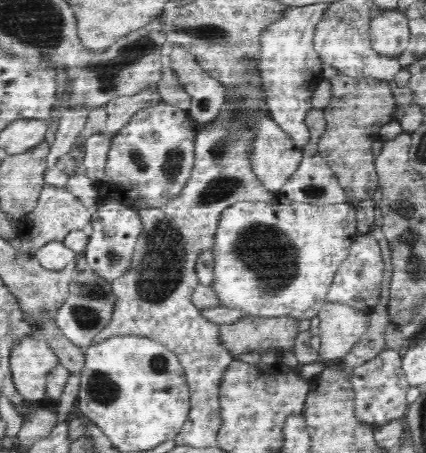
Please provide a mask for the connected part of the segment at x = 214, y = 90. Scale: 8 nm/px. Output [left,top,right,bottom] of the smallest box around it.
[171,44,227,123]

